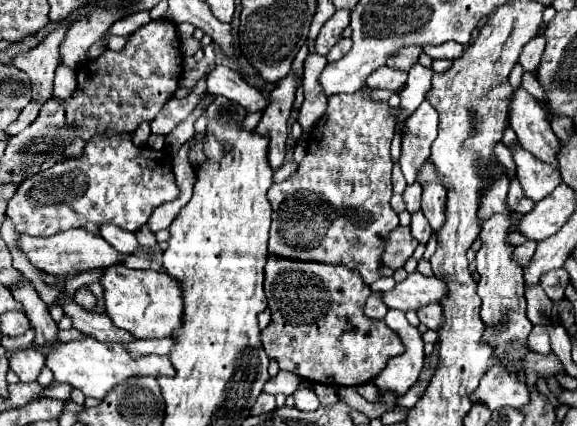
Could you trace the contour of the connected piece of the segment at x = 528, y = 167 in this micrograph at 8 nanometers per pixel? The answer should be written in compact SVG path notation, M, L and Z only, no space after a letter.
M511 142L505 146L509 148L509 152L517 164L517 178L519 178L527 198L537 202L537 200L545 198L547 194L551 194L555 186L559 186L561 176L551 164L537 160L531 152L523 150L519 146L519 142Z

